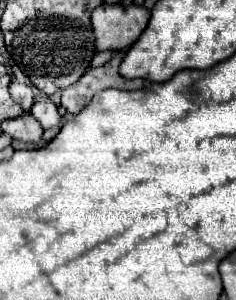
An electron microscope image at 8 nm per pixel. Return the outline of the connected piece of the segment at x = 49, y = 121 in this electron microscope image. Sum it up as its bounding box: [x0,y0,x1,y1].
[30,96,60,130]

